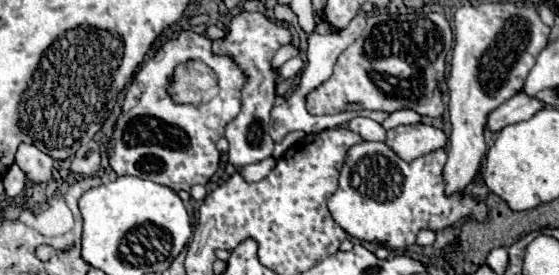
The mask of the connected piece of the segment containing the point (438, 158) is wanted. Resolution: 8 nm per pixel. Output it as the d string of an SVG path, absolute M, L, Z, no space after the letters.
M362 142L350 148L342 172L340 172L340 186L336 194L328 200L328 210L332 218L356 240L376 242L390 248L406 248L416 242L416 234L422 228L440 230L444 226L452 226L464 216L474 216L476 220L486 220L486 204L476 202L470 196L454 194L452 198L444 196L442 184L442 166L446 162L446 150L438 148L426 156L420 156L412 162L404 162L398 158L384 142Z

